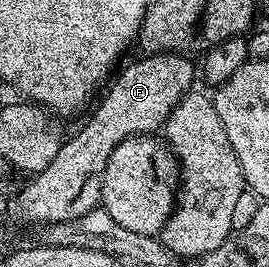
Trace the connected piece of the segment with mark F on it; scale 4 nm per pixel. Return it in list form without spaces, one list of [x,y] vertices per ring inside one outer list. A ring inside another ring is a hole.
[[[186,54],[143,55],[138,58],[110,80],[109,86],[102,92],[103,100],[101,100],[102,95],[98,100],[99,108],[84,121],[83,128],[72,139],[64,138],[59,144],[57,157],[53,157],[53,161],[49,161],[49,165],[45,165],[43,171],[34,172],[28,178],[31,180],[20,189],[19,211],[29,222],[44,225],[72,221],[73,218],[79,218],[82,214],[96,210],[103,198],[103,174],[105,165],[109,165],[109,157],[113,157],[113,149],[117,149],[121,141],[131,139],[135,135],[150,135],[158,132],[158,127],[160,130],[166,124],[171,110],[182,101],[188,91],[196,86],[197,67],[187,60],[190,58]]]

